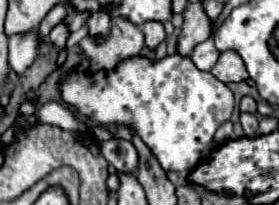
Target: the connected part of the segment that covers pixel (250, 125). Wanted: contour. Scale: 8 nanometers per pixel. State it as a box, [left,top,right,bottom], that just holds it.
[240,113,258,137]

